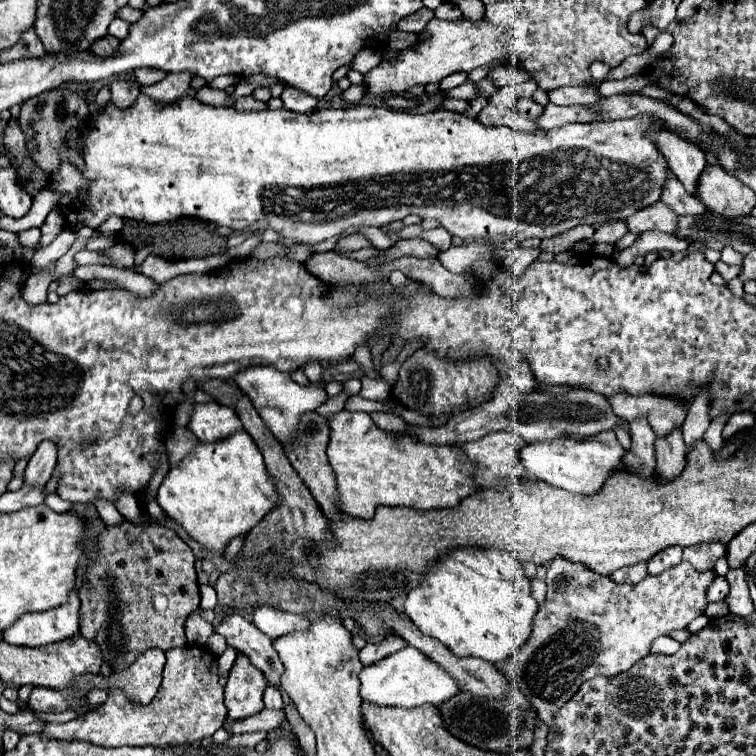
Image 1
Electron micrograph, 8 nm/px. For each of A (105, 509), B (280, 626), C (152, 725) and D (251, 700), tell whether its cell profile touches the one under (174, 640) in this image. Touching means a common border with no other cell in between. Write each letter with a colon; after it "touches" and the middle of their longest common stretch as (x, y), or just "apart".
A: touches (115, 525)
B: apart
C: touches (175, 647)
D: apart

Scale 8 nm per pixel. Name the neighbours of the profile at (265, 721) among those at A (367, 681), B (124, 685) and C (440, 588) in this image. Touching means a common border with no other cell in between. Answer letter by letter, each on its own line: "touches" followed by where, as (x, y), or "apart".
A: apart
B: apart
C: apart

